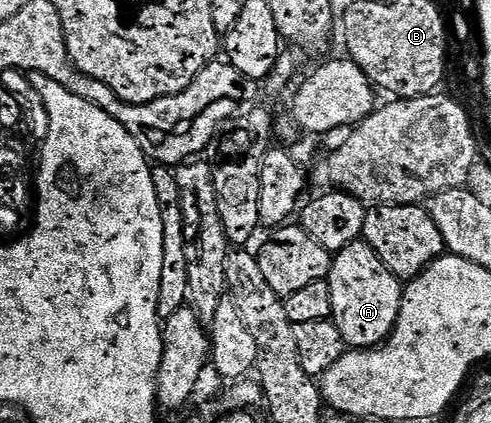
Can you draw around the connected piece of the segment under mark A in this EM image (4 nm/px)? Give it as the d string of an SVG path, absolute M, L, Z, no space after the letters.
M364 241L350 243L330 264L330 311L347 348L365 349L386 342L393 333L402 304L403 284Z

